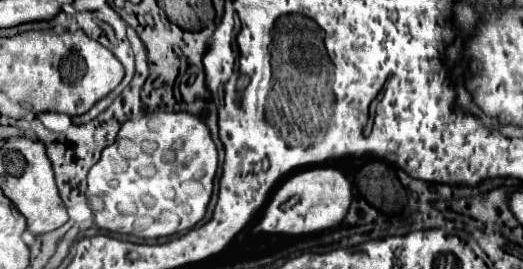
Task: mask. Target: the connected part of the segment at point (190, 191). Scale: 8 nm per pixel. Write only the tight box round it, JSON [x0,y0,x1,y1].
[86,111,218,239]

